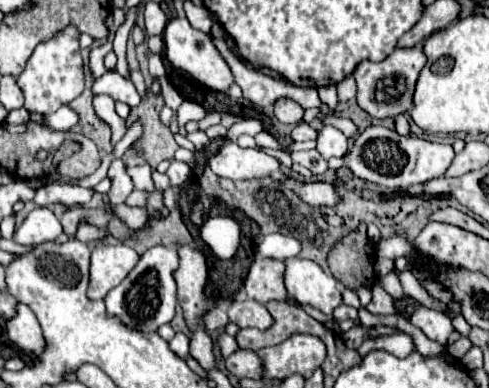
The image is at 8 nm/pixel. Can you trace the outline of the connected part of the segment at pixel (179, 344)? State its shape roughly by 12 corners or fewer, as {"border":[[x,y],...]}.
{"border":[[177,333],[169,341],[169,349],[186,360],[190,339],[183,333]]}

